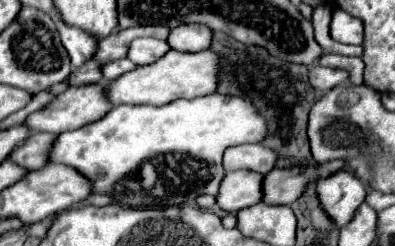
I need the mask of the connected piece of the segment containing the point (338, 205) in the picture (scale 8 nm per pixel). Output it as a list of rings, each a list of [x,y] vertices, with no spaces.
[[[348,168],[320,180],[316,190],[324,212],[338,226],[344,226],[366,198],[366,186]]]

